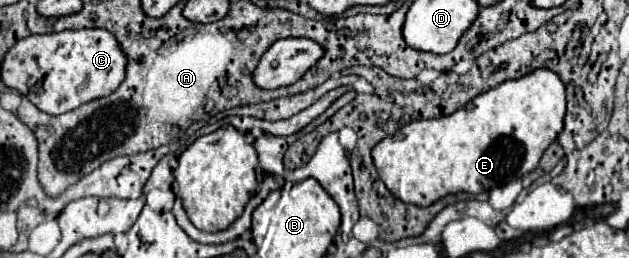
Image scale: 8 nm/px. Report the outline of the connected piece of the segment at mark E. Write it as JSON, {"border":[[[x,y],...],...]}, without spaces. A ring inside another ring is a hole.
{"border":[[[539,68],[523,78],[507,80],[471,102],[467,102],[457,112],[435,118],[435,120],[415,120],[399,128],[393,136],[383,138],[373,148],[373,164],[379,172],[379,178],[387,190],[401,202],[415,206],[429,206],[435,200],[453,194],[453,192],[487,192],[495,186],[503,186],[511,180],[521,178],[523,174],[537,168],[543,152],[563,130],[565,116],[565,86],[553,70]]]}

